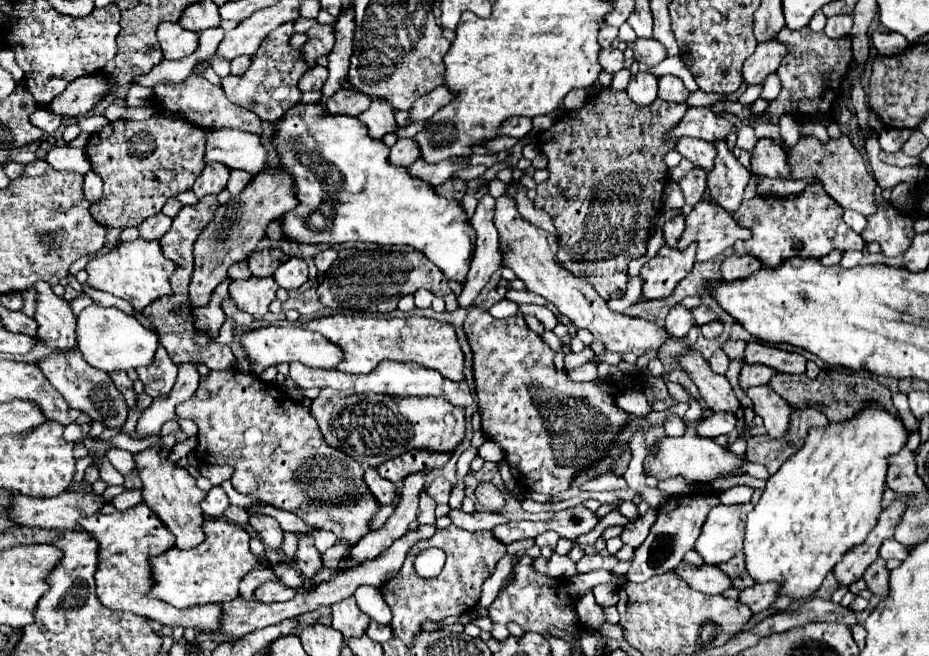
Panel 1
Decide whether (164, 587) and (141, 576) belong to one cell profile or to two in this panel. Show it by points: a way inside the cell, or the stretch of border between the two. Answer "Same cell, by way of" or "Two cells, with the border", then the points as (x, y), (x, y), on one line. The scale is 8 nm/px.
Two cells, with the border (161, 555), (152, 557), (152, 562), (150, 563), (154, 580), (150, 597), (158, 598), (171, 606), (175, 606), (175, 608), (182, 609)

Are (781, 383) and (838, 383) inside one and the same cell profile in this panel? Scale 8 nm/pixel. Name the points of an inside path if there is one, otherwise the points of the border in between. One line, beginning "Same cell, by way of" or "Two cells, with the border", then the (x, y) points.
Same cell, by way of (811, 396)

